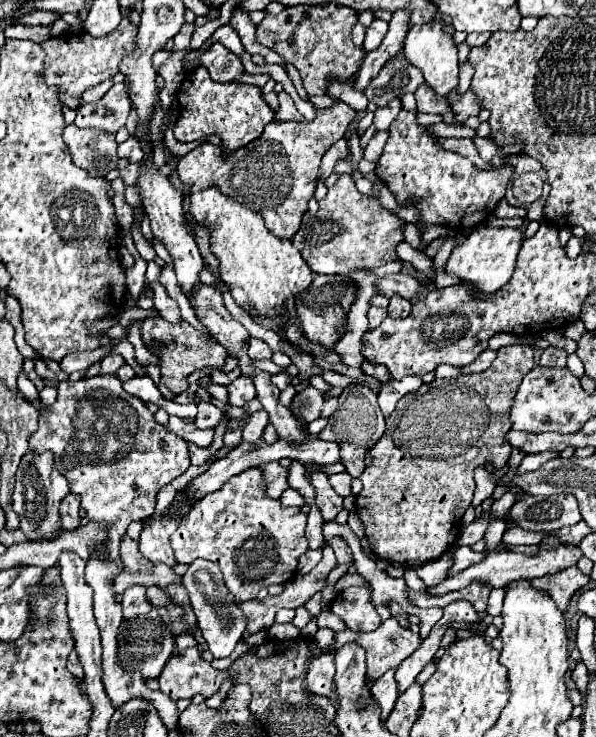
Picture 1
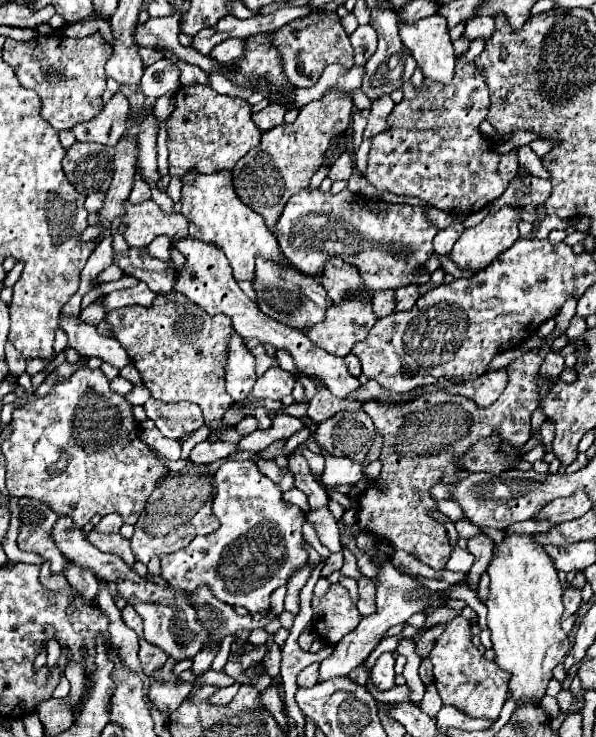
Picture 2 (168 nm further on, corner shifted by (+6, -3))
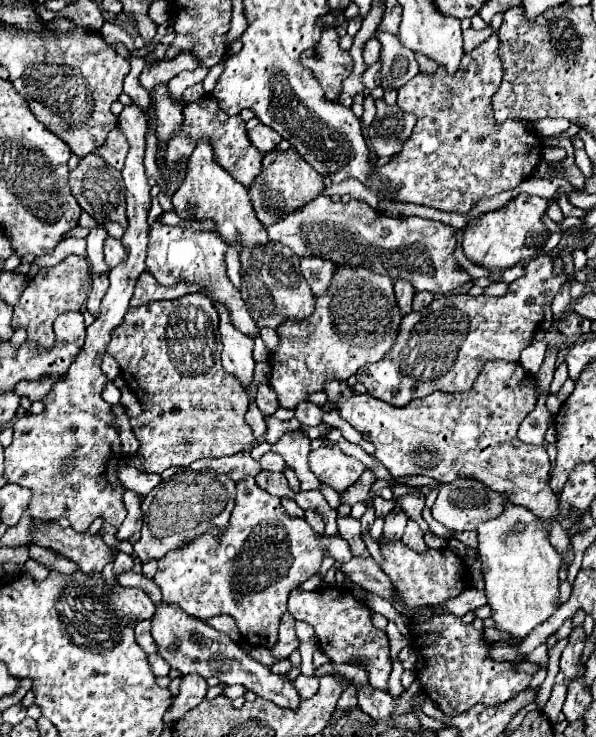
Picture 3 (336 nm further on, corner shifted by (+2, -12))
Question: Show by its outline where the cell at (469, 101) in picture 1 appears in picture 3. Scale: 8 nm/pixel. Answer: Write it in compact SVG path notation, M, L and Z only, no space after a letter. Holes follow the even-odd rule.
M490 36L478 48L466 52L462 56L462 64L456 76L448 76L444 68L438 68L434 74L416 74L398 90L398 106L404 112L412 112L418 118L412 136L404 142L402 150L390 158L388 164L372 172L366 186L378 194L382 180L388 180L388 192L396 194L396 202L412 202L432 206L444 212L468 214L480 200L492 198L506 190L514 190L522 180L530 178L540 162L542 142L536 136L536 132L524 128L524 122L518 120L506 120L504 124L494 122L490 100L496 94L500 82L502 62L498 58L496 36Z

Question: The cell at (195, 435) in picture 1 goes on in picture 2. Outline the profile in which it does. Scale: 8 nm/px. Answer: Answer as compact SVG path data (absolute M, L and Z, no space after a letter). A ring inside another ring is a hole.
M202 441L192 449L190 459L194 463L214 463L226 457L232 457L238 453L238 447L234 443L226 443L226 441Z

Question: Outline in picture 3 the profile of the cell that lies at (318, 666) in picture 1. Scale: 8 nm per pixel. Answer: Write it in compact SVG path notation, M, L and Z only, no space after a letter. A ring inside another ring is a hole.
M298 676L296 680L294 680L294 686L296 686L296 690L300 692L300 696L302 698L312 698L316 692L318 692L318 678L314 678L314 676Z

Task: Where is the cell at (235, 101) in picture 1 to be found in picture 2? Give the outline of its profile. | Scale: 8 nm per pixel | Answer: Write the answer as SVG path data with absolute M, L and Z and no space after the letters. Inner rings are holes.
M190 85L180 87L174 95L174 101L176 109L172 111L166 123L170 175L184 177L188 171L232 171L238 159L242 159L250 149L260 145L262 133L252 121L252 107L246 103L246 99L220 95L212 91L208 85Z

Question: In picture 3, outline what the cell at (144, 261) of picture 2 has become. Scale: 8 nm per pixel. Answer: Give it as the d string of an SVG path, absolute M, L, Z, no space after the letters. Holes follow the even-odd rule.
M108 238L104 244L104 256L106 256L106 264L108 268L116 268L120 262L124 262L128 258L128 250L124 248L122 240L116 238Z

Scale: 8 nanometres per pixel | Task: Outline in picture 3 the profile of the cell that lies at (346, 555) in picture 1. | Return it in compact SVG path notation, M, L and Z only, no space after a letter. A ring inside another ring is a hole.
M306 510L306 522L314 528L316 534L324 534L326 524L324 524L324 520L322 520L322 516L320 516L318 512L314 512L314 510Z

